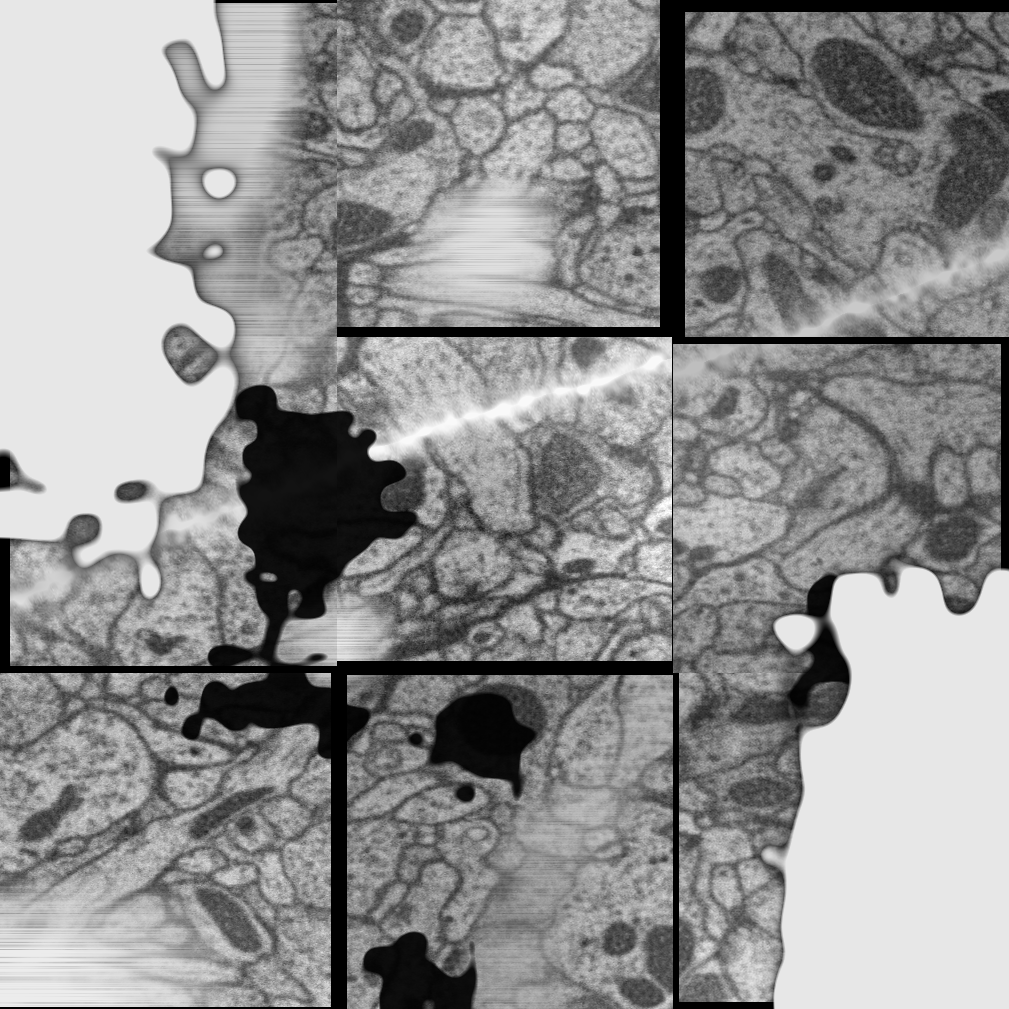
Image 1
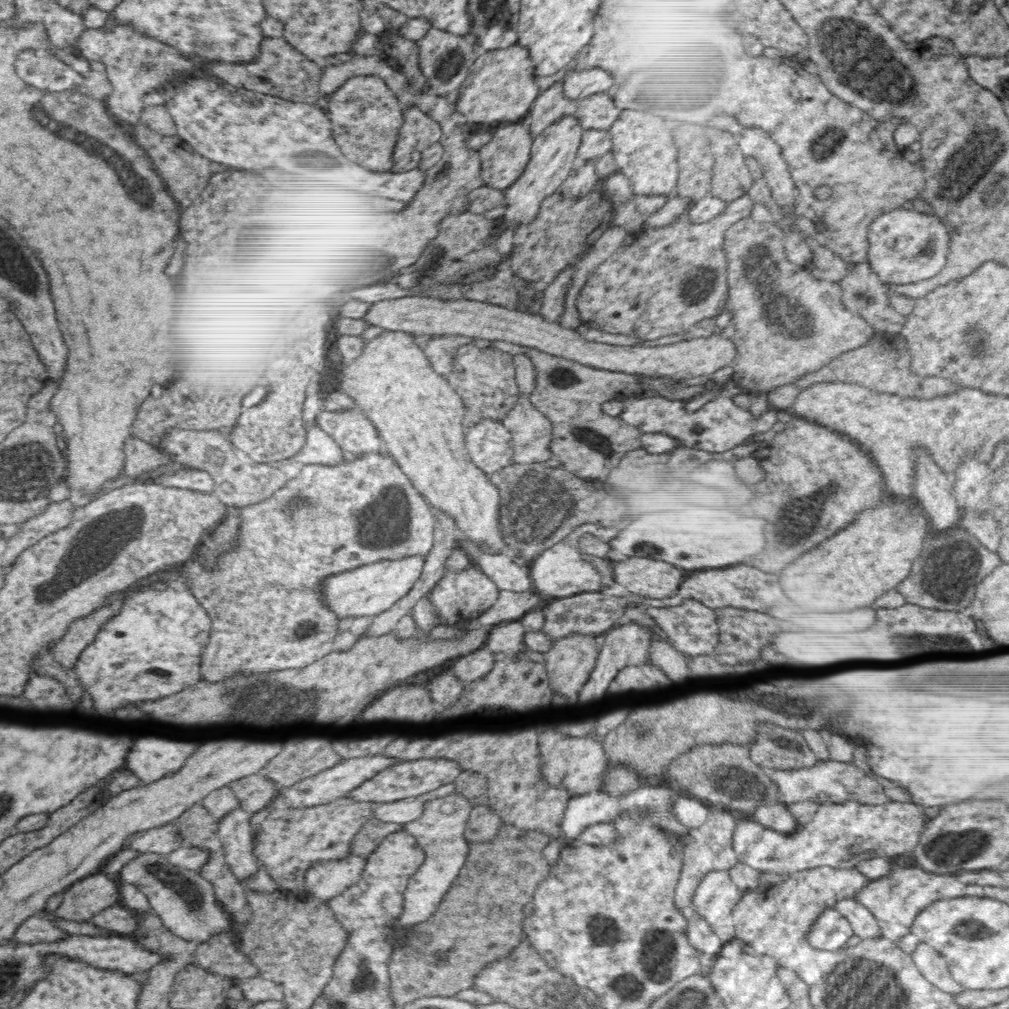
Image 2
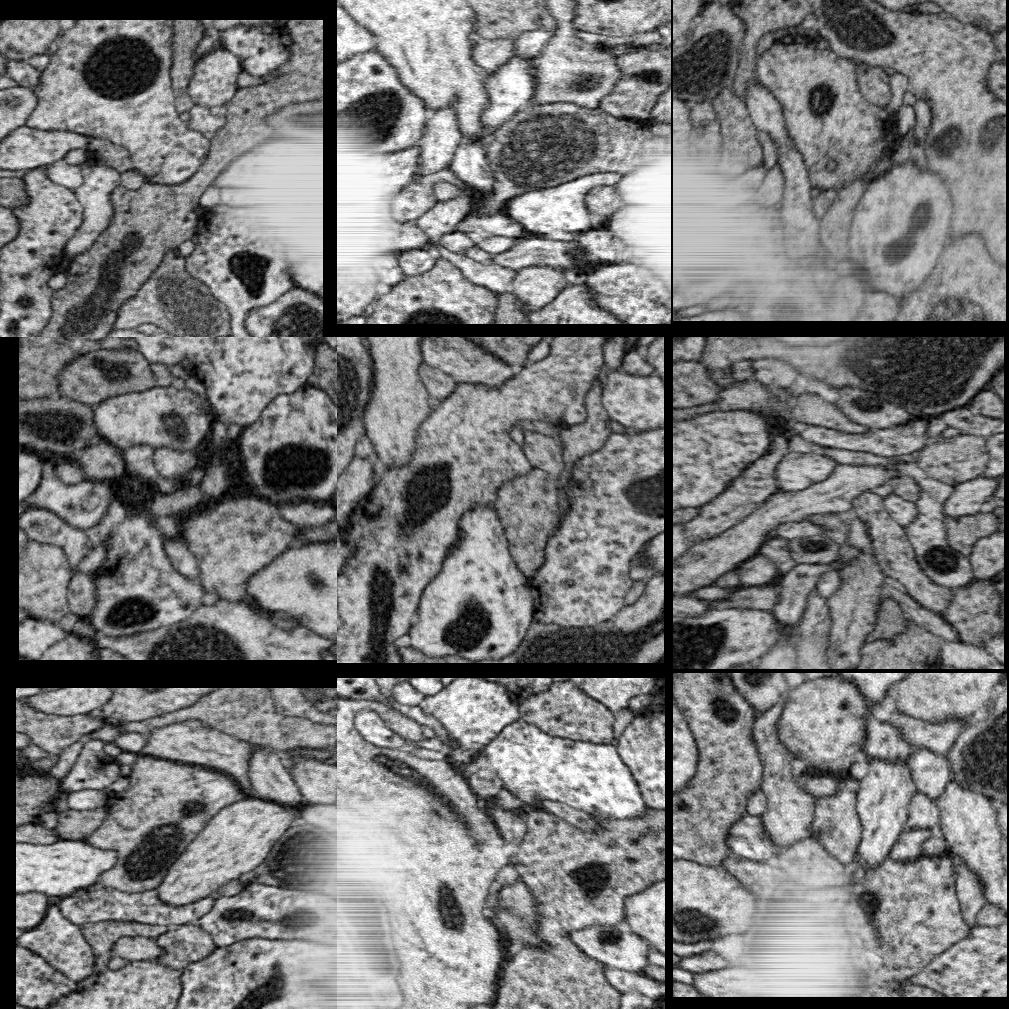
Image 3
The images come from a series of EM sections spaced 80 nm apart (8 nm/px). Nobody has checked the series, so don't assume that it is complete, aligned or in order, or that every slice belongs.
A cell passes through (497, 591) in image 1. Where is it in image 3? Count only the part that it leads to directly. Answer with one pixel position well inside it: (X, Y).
(481, 225)

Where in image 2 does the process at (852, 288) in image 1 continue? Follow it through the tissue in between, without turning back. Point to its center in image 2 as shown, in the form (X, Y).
(861, 290)

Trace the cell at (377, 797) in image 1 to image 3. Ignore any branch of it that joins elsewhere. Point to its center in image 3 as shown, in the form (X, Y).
(969, 495)

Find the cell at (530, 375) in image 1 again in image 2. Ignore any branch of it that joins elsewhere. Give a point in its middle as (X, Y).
(485, 380)

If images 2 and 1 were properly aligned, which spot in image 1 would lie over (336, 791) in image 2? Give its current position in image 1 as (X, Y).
(368, 814)

